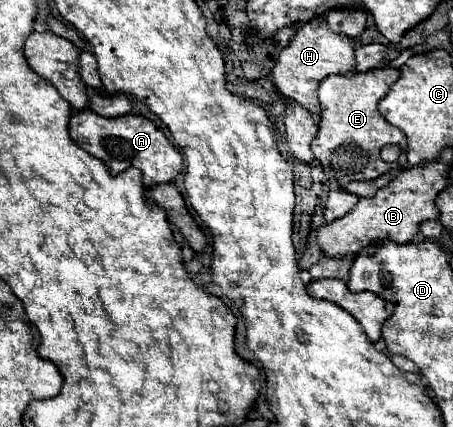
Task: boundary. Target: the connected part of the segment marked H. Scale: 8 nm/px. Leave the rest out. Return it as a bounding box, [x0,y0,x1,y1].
[272,18,356,114]

